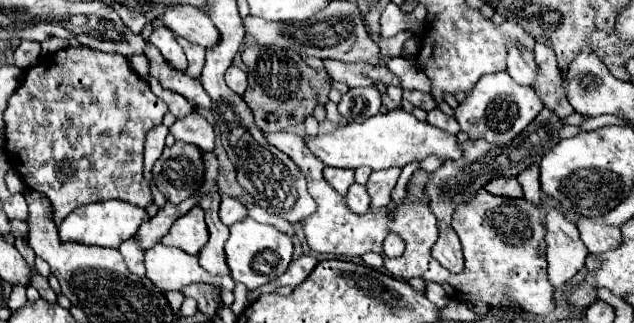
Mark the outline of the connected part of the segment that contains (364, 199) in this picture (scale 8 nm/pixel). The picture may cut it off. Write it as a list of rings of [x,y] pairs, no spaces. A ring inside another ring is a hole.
[[[353,183],[353,185],[349,187],[347,195],[345,195],[345,203],[347,203],[347,207],[349,207],[353,213],[361,215],[361,213],[367,213],[371,199],[369,199],[369,195],[367,195],[367,189],[365,189],[363,185],[357,185],[357,183]]]

